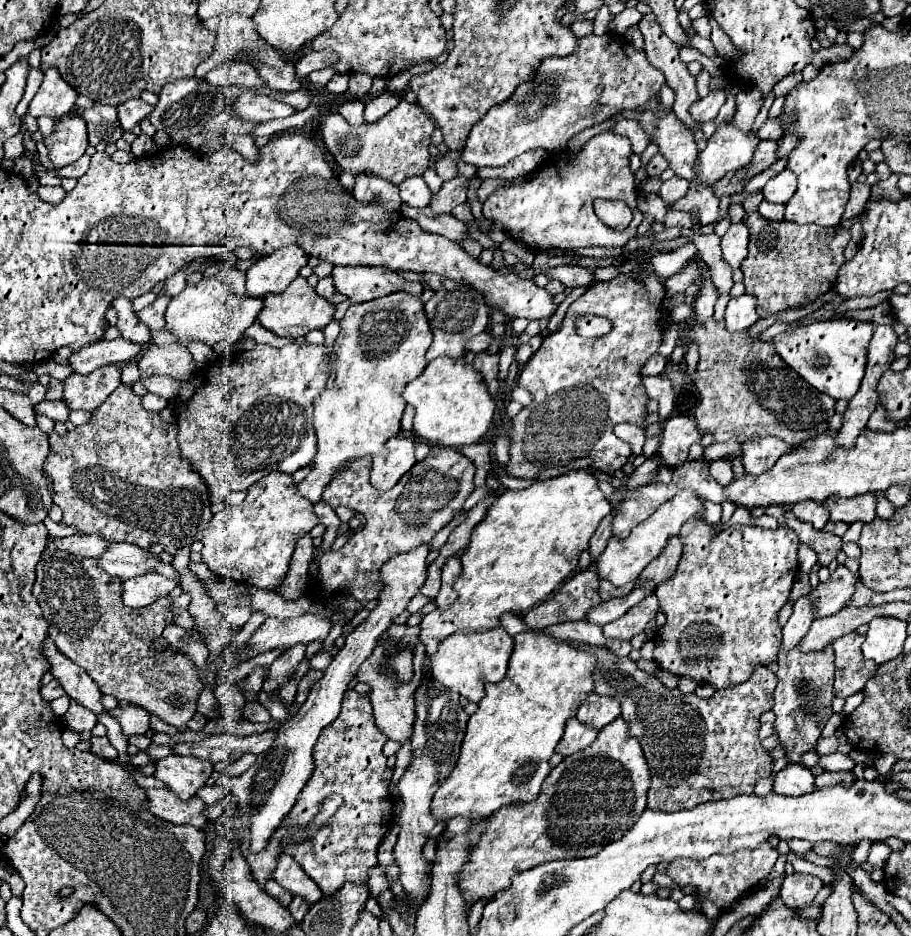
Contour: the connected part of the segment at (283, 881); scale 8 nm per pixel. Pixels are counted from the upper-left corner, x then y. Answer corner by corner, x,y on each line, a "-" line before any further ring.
281,855
279,857
277,867
275,867
271,877
279,885
285,885
285,889
289,889
293,895
305,897
305,901
311,903
311,905
317,903
323,897
321,889
315,885
315,881
311,881
311,877
289,855

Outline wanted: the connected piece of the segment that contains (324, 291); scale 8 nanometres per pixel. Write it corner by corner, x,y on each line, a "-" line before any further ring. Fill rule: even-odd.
325,277
325,279
321,279
321,281
317,283
315,291
317,291
321,297
325,297
325,299
333,301
335,305
347,299
347,297
343,297
341,293
337,293
337,291
335,291
335,287
333,287
333,279
331,279
331,277

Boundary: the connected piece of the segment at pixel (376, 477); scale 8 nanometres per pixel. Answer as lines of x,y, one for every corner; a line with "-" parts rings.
391,437
385,443
385,447
387,447
387,455
373,457
373,465
371,465
371,485
379,491
391,489
415,463
415,455
413,455
415,447
411,439

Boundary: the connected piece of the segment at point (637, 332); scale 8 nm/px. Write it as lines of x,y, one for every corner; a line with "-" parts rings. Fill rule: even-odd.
619,275
619,277
613,279
613,281
623,281
623,283
595,283
595,285
589,287
577,301
573,301
571,307
567,309
563,327
561,327
557,333
547,335
547,337
543,339
543,345
539,347
539,351
533,353
533,357
521,367
521,373
519,373
519,377
517,377
517,385
519,385
519,387
525,387
525,389
533,395
533,401
531,401
531,405
523,407
523,409
513,417
513,421
511,421
511,429
513,429
513,431
509,433
509,435
511,435
511,447
509,447
509,463
507,463
507,467
505,467
507,475
517,477
517,479
537,479
537,481
539,481
539,479
553,479
553,477
559,477
561,473
575,471
575,469
583,469
583,467
595,467
595,469
599,469
599,471
603,471
603,473
613,475
617,469
621,469
621,467
629,461
631,447
629,447
625,441
621,441
621,439
615,437
613,427
619,425
619,423
643,425
643,421
645,421
645,415
647,415
647,413
645,413
645,405
647,405
649,397
647,397
645,389
641,387
641,379
643,379
643,377
641,377
641,367
643,367
643,363
645,363
653,353
657,353
657,349
659,349
659,345
661,345
665,313
663,313
663,307
661,307
661,305
655,307
655,305
649,303
649,299
647,299
647,289
645,289
641,283
637,283
633,277
629,277
629,275
-
585,313
595,313
595,315
607,317
607,319
613,323
613,331
611,331
609,335
599,337
599,339
585,339
585,337
581,337
581,335
575,331
575,321
577,321
579,315
585,315

